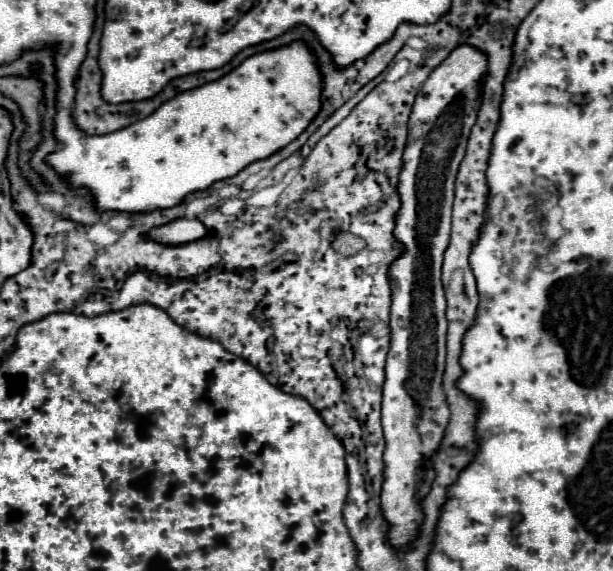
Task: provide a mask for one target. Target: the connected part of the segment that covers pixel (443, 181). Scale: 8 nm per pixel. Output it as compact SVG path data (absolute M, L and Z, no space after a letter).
M456 47L456 51L452 51L452 55L448 55L448 59L444 59L440 63L440 67L436 67L436 71L432 71L432 75L428 77L428 81L422 85L422 91L416 95L412 113L410 113L410 121L408 121L408 139L406 139L406 147L404 147L404 155L402 155L402 171L398 177L398 195L400 195L400 209L396 213L396 225L394 225L394 239L402 245L402 253L390 263L388 267L388 279L390 279L390 289L392 289L392 307L390 307L390 331L392 331L392 341L390 341L390 351L388 351L388 361L386 361L386 383L384 383L384 401L382 401L382 427L384 427L384 437L386 437L386 451L384 451L384 489L382 489L382 511L386 521L390 523L390 531L388 531L388 539L392 539L392 545L398 551L404 551L404 547L416 539L418 535L418 527L424 519L424 513L420 511L420 499L428 493L428 487L432 485L434 479L434 469L432 469L432 455L436 453L440 439L444 435L444 427L448 425L448 405L446 405L446 397L442 393L442 373L444 373L444 357L446 357L446 297L444 297L444 287L442 287L442 261L444 261L444 251L450 243L450 213L452 213L452 201L454 201L454 181L456 181L456 173L460 167L460 161L464 157L466 151L466 141L472 129L472 123L476 123L476 113L478 113L478 103L480 103L480 85L484 81L484 55L480 55L480 51L476 51L474 47Z

